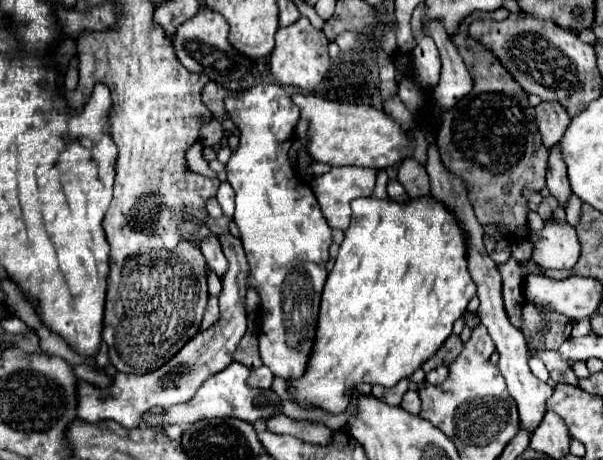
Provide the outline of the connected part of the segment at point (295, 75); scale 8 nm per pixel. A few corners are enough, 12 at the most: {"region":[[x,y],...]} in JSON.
{"region":[[306,17],[278,29],[270,73],[310,91],[326,77],[328,39]]}

